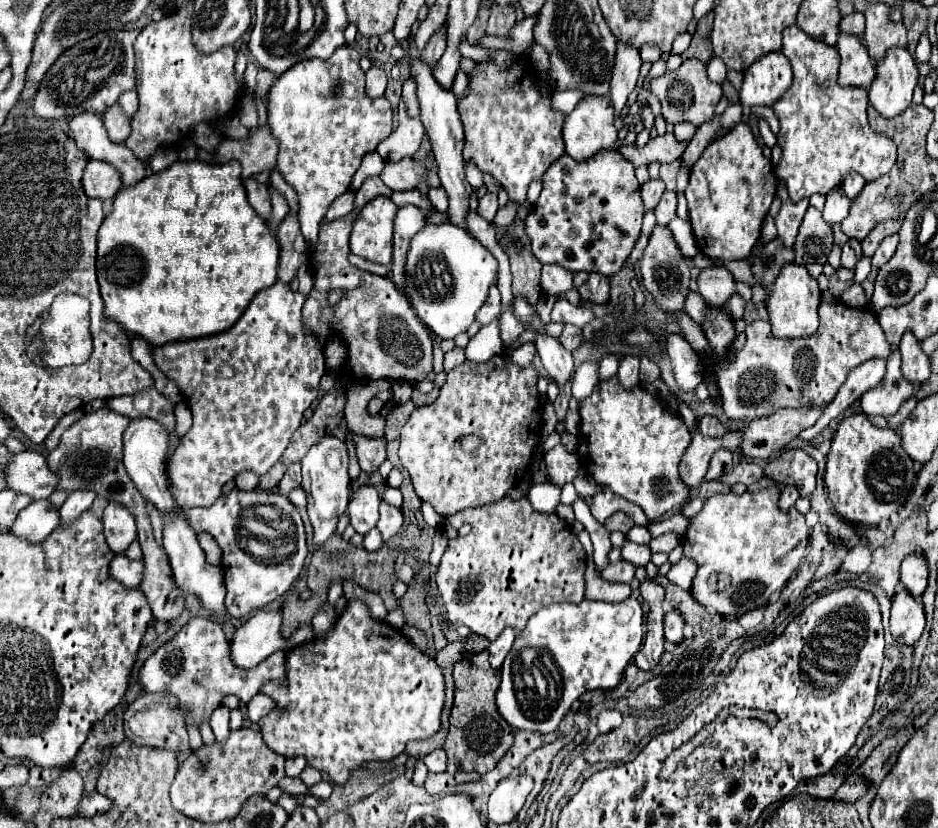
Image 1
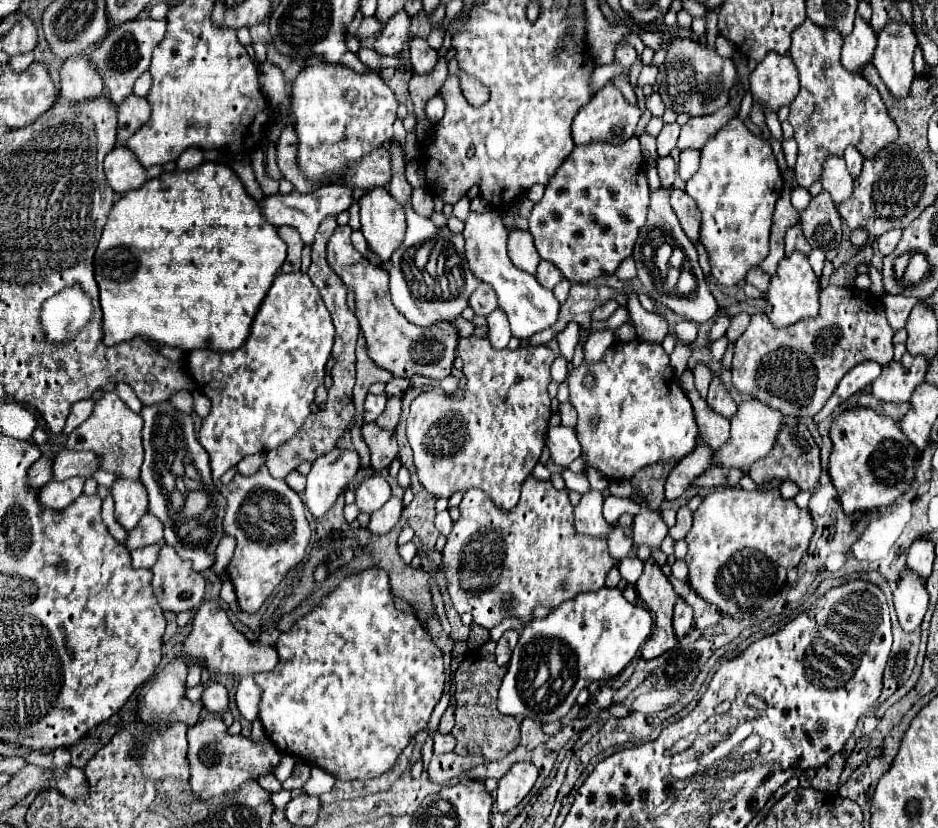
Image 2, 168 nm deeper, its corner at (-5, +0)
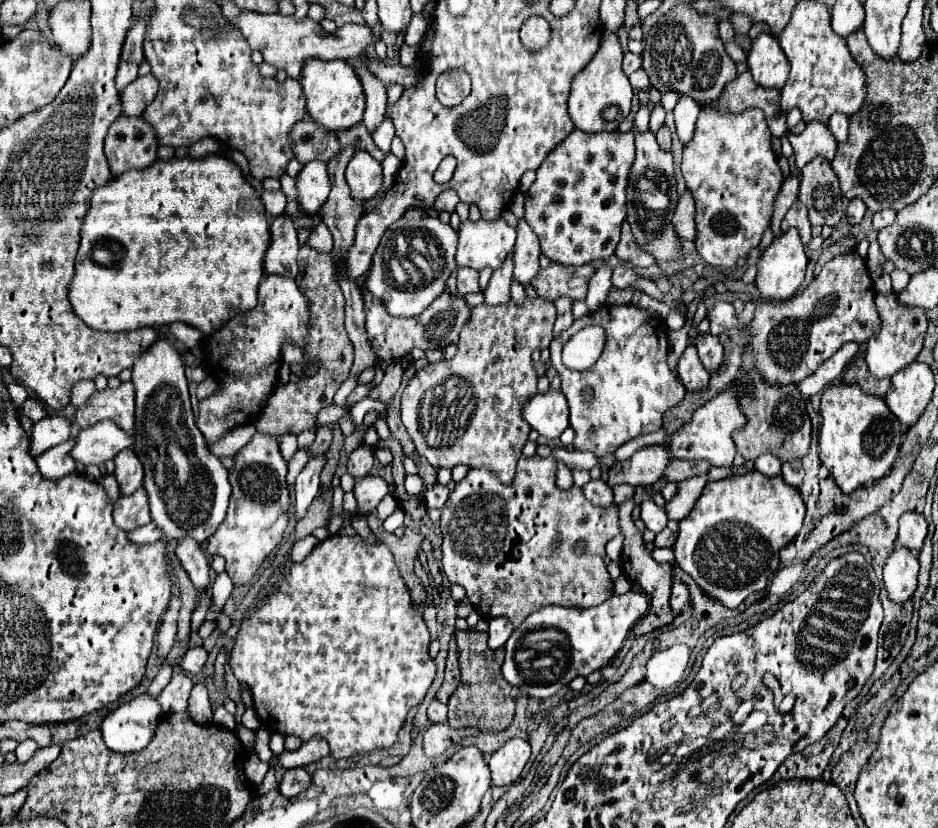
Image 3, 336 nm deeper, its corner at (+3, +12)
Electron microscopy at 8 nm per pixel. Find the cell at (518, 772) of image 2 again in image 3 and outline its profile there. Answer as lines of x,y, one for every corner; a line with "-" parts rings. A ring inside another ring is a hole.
510,738
508,742
504,742
488,760
492,784
510,786
516,778
520,778
528,758
530,758
530,744
526,738

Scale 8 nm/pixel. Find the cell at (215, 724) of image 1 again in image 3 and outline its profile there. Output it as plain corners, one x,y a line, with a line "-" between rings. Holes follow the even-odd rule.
200,646
200,648
190,648
186,654
184,654
184,658
182,658
182,670
188,670
188,672
192,672
192,674
196,674
196,672
200,672
202,668
204,668
204,664
206,664
206,658
208,658
208,652

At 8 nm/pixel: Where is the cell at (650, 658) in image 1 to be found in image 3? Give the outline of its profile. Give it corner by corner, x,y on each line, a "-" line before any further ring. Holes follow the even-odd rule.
626,500
620,504
620,530
624,534
624,548
622,548
622,554
620,554
620,566
622,566
622,572
624,576
642,588
642,592
650,598
650,608
648,612
634,624
634,634
636,636
642,636
642,634
648,634
660,626
666,626
674,620
674,614
672,614
672,608
668,604
670,600
670,588
672,588
672,566
670,564
658,564
650,552
646,550
644,546
644,540
642,540
642,534
640,530
634,526
634,520
632,520
632,510
634,510
634,500

